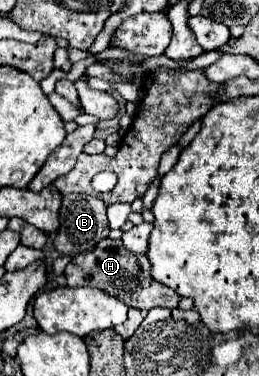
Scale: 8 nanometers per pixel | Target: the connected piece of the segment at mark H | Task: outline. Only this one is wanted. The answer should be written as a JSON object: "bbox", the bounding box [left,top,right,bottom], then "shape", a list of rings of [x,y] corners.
{"bbox":[65,238,181,312],"shape":[[[111,238],[101,240],[91,252],[81,252],[73,256],[73,260],[65,268],[65,280],[67,280],[67,286],[101,288],[107,294],[121,298],[127,306],[143,312],[151,308],[177,308],[181,300],[181,296],[175,290],[159,284],[151,276],[151,264],[145,254],[141,256],[133,254],[123,246],[121,240],[111,240]]]}

